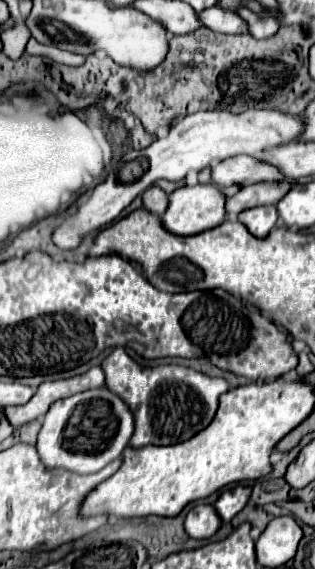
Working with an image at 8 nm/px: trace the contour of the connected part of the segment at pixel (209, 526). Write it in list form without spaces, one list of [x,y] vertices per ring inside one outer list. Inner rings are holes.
[[[198,504],[198,506],[194,506],[188,512],[184,526],[186,526],[188,536],[202,540],[202,538],[214,536],[216,530],[220,528],[220,524],[222,524],[222,520],[220,520],[220,516],[218,516],[218,512],[216,512],[214,506],[210,506],[210,504]]]

